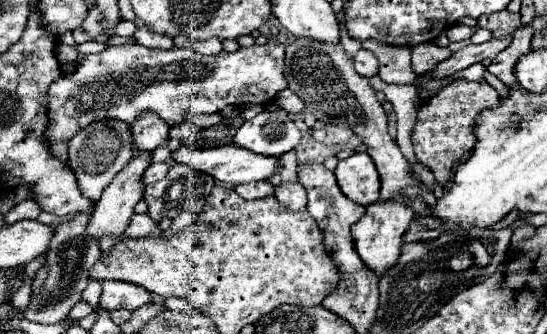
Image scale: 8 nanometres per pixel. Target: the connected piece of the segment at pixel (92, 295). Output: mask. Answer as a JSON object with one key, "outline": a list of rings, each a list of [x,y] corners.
{"outline":[[[90,278],[86,290],[82,292],[82,300],[86,300],[88,304],[92,304],[92,308],[98,308],[100,288],[102,288],[102,280],[92,280],[92,278]]]}

